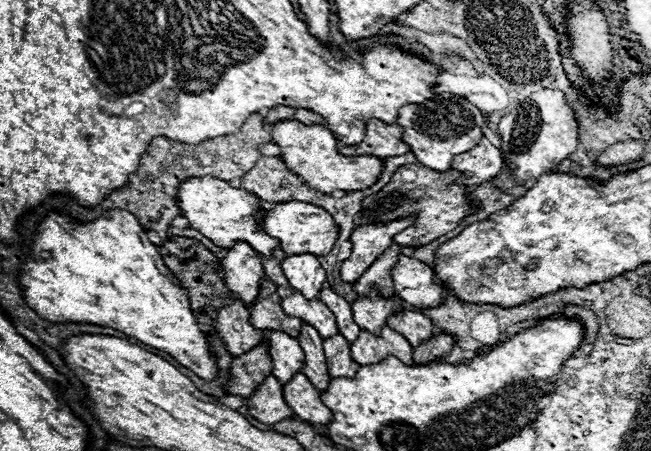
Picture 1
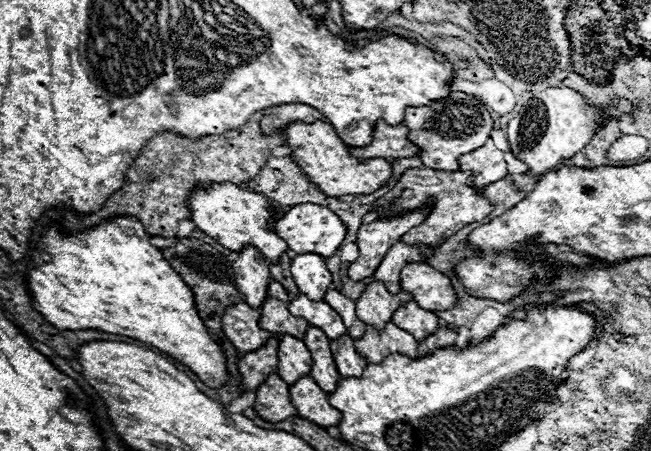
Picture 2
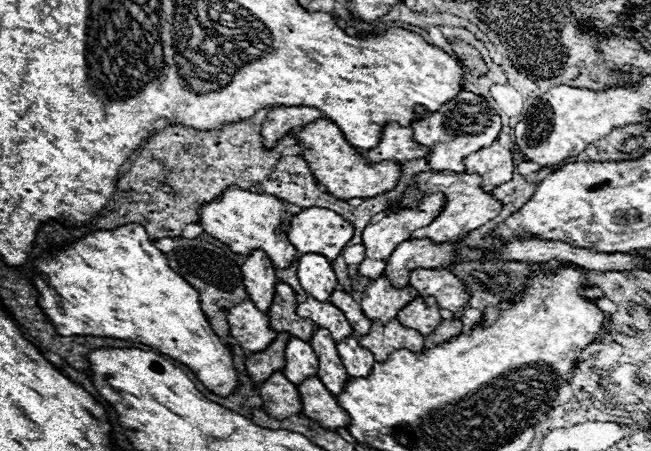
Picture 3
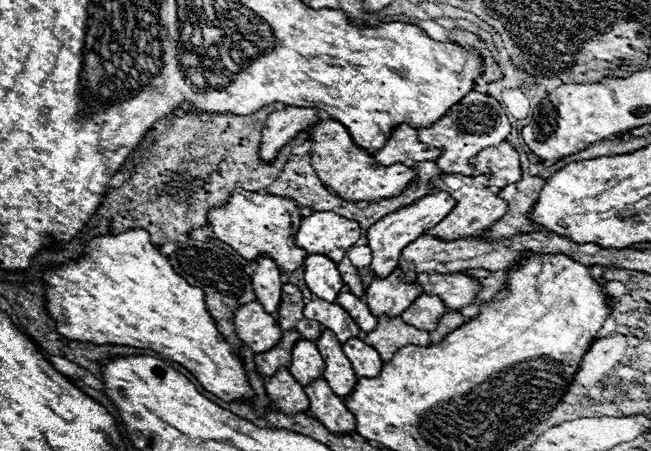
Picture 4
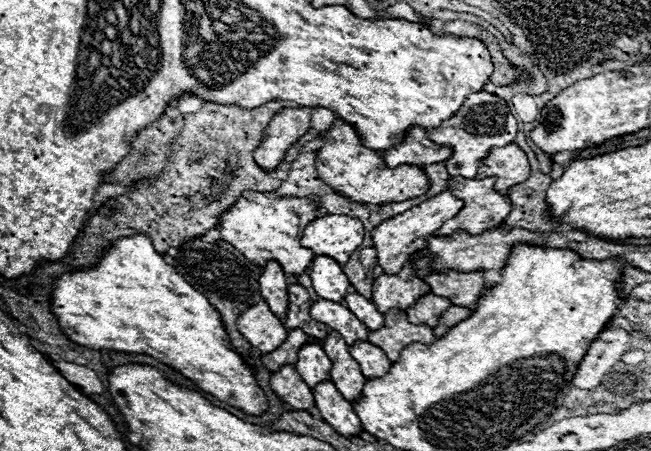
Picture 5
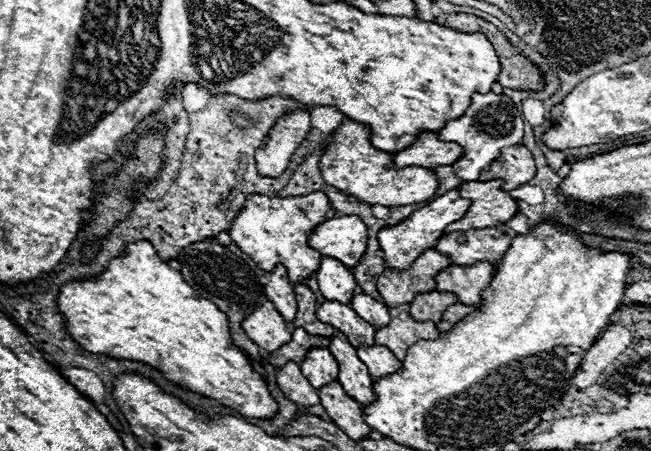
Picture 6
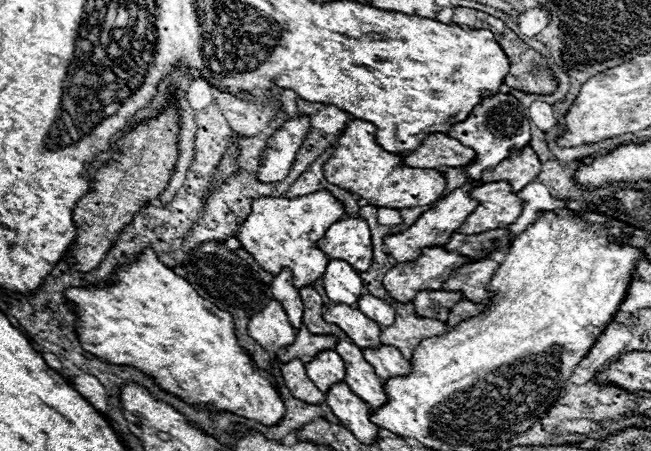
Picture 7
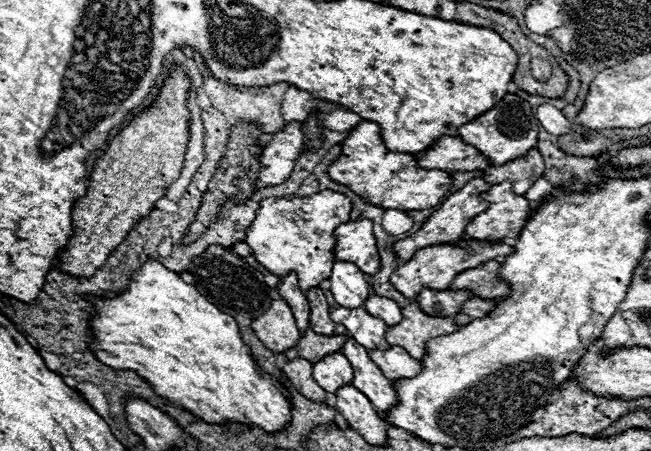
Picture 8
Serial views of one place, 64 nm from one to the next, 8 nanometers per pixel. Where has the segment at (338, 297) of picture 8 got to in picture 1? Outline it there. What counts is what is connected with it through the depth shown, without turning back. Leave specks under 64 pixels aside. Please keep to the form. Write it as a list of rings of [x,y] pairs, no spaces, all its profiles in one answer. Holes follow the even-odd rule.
[[[314,254],[286,256],[280,266],[290,286],[306,298],[316,298],[326,282],[326,272]]]

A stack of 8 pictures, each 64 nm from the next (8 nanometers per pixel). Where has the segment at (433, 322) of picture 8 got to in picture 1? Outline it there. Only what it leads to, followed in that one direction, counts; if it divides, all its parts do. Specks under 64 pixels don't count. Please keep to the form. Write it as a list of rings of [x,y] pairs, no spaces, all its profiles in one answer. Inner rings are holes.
[[[384,326],[380,336],[372,336],[368,332],[360,332],[360,336],[350,344],[350,356],[360,366],[364,364],[378,364],[388,356],[400,358],[406,366],[412,364],[412,346],[408,340]]]

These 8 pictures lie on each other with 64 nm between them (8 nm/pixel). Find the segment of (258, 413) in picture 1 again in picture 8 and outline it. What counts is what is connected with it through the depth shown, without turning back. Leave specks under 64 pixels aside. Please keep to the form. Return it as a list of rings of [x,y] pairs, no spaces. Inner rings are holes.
[[[296,358],[290,360],[282,372],[286,374],[286,378],[290,380],[290,384],[308,400],[312,402],[324,402],[326,400],[326,390],[322,390],[316,380],[312,378],[312,362],[304,360],[304,358]]]

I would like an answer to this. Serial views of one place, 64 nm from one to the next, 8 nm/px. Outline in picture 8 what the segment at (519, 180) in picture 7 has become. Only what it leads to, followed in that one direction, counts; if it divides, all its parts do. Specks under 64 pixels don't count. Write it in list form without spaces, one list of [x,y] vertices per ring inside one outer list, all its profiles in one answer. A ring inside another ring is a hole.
[[[532,148],[522,158],[506,162],[504,166],[496,166],[496,168],[484,170],[482,178],[488,184],[510,180],[514,190],[516,190],[516,194],[522,196],[542,176],[542,172],[544,172],[544,160],[540,156],[540,152],[536,148]]]

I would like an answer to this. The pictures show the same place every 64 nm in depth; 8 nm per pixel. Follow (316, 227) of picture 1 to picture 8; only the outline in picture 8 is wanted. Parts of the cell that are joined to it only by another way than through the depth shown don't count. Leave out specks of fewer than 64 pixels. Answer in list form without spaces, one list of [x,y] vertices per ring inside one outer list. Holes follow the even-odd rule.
[[[352,220],[336,228],[336,260],[352,262],[366,274],[374,274],[380,268],[370,220]]]

